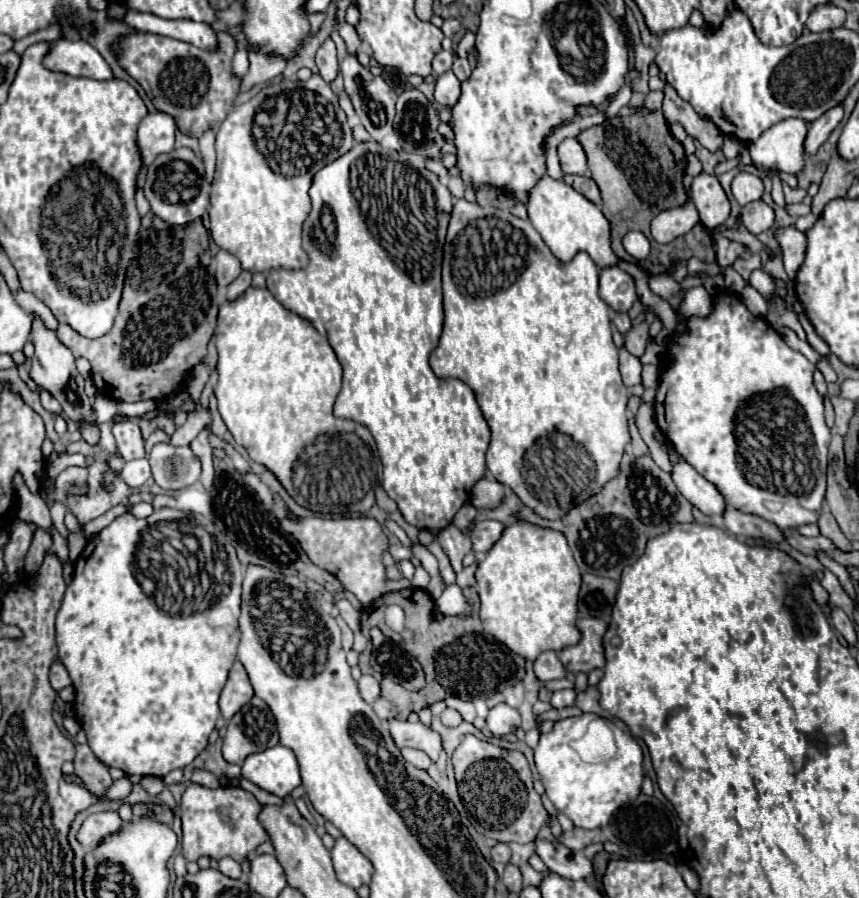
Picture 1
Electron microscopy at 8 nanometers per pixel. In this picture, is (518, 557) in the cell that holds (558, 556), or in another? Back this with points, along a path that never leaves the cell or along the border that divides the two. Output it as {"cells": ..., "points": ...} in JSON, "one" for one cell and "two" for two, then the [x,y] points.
{"cells":"one","points":[[538,558]]}

